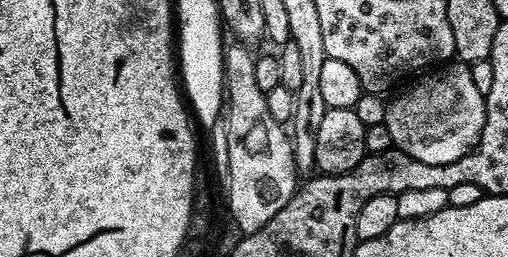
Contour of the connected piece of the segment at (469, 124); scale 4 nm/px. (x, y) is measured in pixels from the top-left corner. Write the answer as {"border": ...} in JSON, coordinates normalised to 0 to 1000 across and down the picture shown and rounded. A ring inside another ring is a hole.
{"border":[[[904,237],[884,241],[880,253],[868,257],[858,268],[852,292],[829,288],[813,339],[803,339],[780,389],[770,389],[764,401],[764,436],[756,459],[756,482],[760,502],[768,502],[768,533],[772,537],[772,568],[781,588],[797,588],[807,611],[823,611],[823,626],[839,626],[839,642],[878,642],[880,634],[892,634],[902,626],[909,611],[917,611],[933,584],[933,576],[943,560],[945,525],[953,514],[953,366],[949,366],[933,335],[933,300],[929,296],[929,265],[919,245],[907,245]]]}

